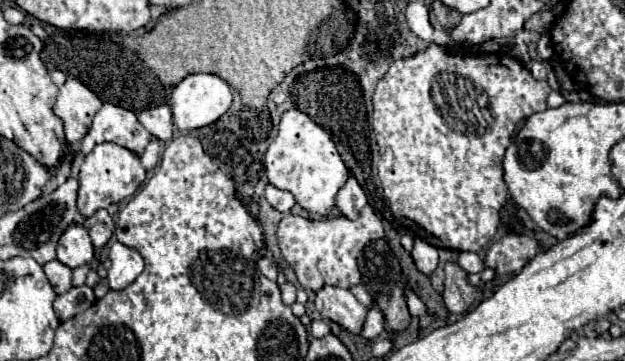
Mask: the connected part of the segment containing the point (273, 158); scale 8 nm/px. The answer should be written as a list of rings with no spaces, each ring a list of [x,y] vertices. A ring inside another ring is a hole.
[[[298,108],[282,114],[278,136],[266,152],[264,166],[268,180],[274,186],[290,190],[302,208],[318,216],[328,214],[328,210],[334,206],[336,190],[340,190],[340,186],[344,186],[344,178],[348,178],[348,168],[344,166],[332,138]]]

